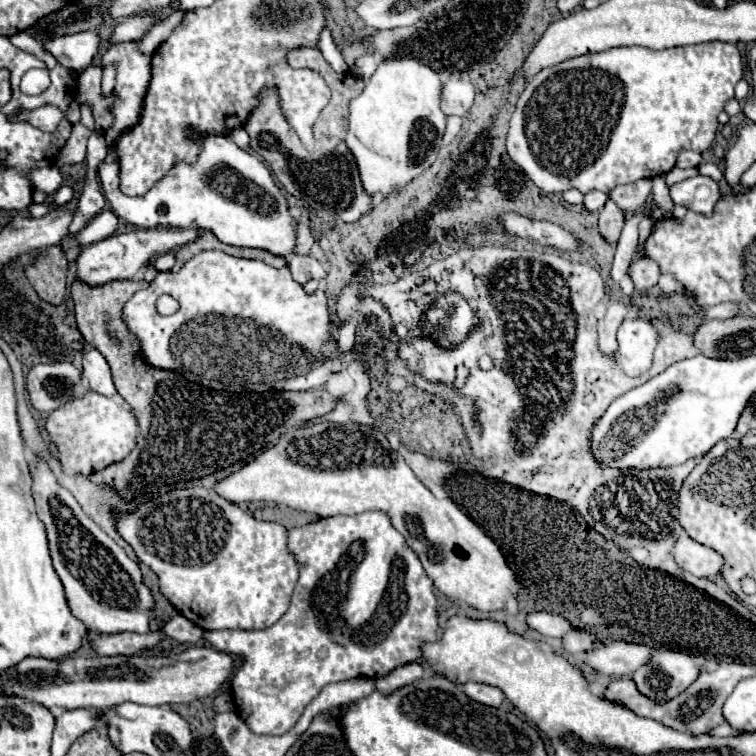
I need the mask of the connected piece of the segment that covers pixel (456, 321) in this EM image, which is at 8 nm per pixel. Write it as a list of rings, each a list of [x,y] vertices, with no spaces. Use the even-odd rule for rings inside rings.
[[[445,294],[425,312],[421,324],[425,336],[435,338],[443,346],[451,346],[461,342],[479,324],[479,318],[467,300],[457,294]]]

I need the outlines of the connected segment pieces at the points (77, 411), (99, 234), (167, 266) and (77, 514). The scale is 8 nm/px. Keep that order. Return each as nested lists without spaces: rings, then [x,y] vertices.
[[[89,392],[81,400],[75,398],[51,412],[45,428],[59,448],[59,460],[65,472],[83,476],[103,470],[105,466],[129,456],[137,438],[137,420],[133,412],[125,406],[117,406],[117,402],[97,392]]]
[[[103,210],[103,212],[99,212],[99,214],[89,222],[89,226],[85,226],[85,228],[75,236],[75,240],[77,240],[79,244],[87,246],[87,244],[95,244],[95,242],[99,242],[99,240],[103,240],[103,238],[113,236],[115,230],[117,230],[117,216],[115,216],[111,210]]]
[[[169,252],[169,254],[157,256],[153,266],[155,266],[155,270],[159,270],[159,272],[169,272],[169,270],[173,268],[173,264],[175,264],[175,256],[173,256],[173,252]]]
[[[33,454],[31,462],[35,466],[31,494],[35,500],[37,516],[45,524],[53,568],[63,584],[65,598],[73,616],[79,618],[89,630],[103,634],[149,632],[149,622],[153,618],[153,596],[141,580],[137,562],[131,560],[125,550],[115,544],[91,520],[89,514],[83,512],[67,488],[59,486],[43,454]]]

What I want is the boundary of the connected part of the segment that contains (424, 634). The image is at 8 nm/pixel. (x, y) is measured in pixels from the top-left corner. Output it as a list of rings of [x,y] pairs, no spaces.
[[[361,512],[357,516],[321,518],[317,522],[307,524],[307,526],[291,528],[287,544],[289,544],[289,552],[293,552],[297,566],[299,566],[299,580],[295,584],[295,590],[293,590],[293,596],[291,596],[291,606],[285,612],[285,616],[281,616],[281,620],[277,620],[277,624],[273,624],[271,628],[265,628],[265,630],[215,630],[215,632],[205,632],[205,640],[209,644],[215,646],[215,642],[221,642],[219,644],[221,652],[245,658],[245,662],[235,670],[235,674],[231,678],[231,686],[233,686],[233,700],[235,700],[235,706],[237,706],[237,714],[247,722],[247,726],[255,734],[281,736],[281,734],[289,732],[289,728],[293,728],[293,724],[297,724],[305,706],[321,692],[323,686],[331,684],[331,682],[341,682],[341,680],[351,680],[351,678],[383,678],[391,670],[405,666],[405,664],[411,664],[411,662],[425,666],[423,646],[439,640],[437,598],[435,598],[433,580],[429,580],[425,568],[421,566],[419,556],[413,552],[413,548],[409,548],[409,544],[405,544],[405,538],[401,536],[401,532],[397,532],[397,528],[393,528],[393,524],[391,524],[391,520],[385,512]]]

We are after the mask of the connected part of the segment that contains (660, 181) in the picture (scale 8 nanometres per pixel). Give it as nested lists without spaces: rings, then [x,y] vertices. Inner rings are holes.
[[[665,174],[656,176],[652,179],[652,182],[653,200],[657,203],[658,207],[664,210],[673,211],[675,206],[670,198],[669,188],[665,183]]]

